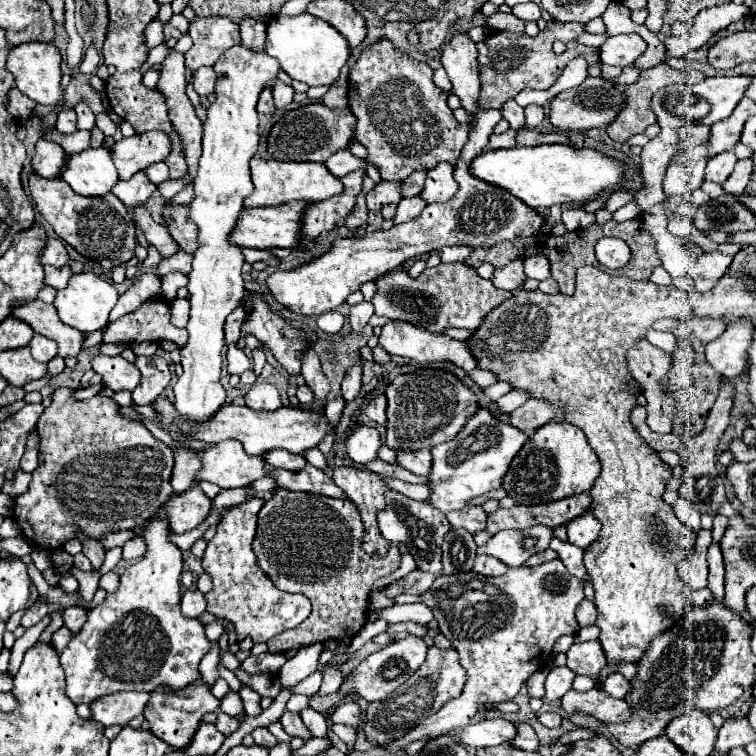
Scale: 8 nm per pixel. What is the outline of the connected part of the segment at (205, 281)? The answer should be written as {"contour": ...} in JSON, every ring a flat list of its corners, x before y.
{"contour":[[233,46,217,62,217,100,207,110,207,122,203,124,203,154,199,158,199,170,195,176,195,198,189,204,189,216,199,228,199,248,193,256,193,270,189,272,189,302,191,318,187,324,189,342,181,350,183,376,173,386,175,408,179,418,191,422,207,422,225,404,225,388,221,386,221,350,225,346,223,324,225,318,241,304,245,286,241,278,241,266,245,264,243,248,231,244,231,232,237,228,243,200,251,196,251,172,249,160,257,152,259,144,259,118,255,104,259,92,277,78,279,62,267,54,257,54,247,48]]}

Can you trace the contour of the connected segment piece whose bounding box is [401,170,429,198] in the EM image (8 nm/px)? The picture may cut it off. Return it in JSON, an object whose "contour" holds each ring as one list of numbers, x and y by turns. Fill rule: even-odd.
{"contour":[[419,170,419,172,413,172,407,180,403,180,403,188,401,188,403,198,421,194,421,190,423,190,423,180,425,180,425,174,427,174,427,172,429,172,429,170]]}

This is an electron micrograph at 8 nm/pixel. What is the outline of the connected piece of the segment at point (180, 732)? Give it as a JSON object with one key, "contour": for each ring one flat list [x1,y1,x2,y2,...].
{"contour":[[201,678,201,680,195,680,195,684,189,684,187,688,179,692,155,688,155,692,151,692,151,698,145,706,143,716,151,724,151,732,155,736,159,736,173,748,185,748,191,742,195,730,199,728,201,716,207,712,215,712,215,710,219,710,219,700,211,694,211,686]]}

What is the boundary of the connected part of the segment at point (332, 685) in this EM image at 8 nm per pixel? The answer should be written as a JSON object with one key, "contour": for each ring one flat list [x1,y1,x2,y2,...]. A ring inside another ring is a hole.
{"contour":[[325,664,323,666,323,684,319,688,319,694,331,694,337,692,337,688,343,682,343,674,341,674,341,666,331,666]]}

